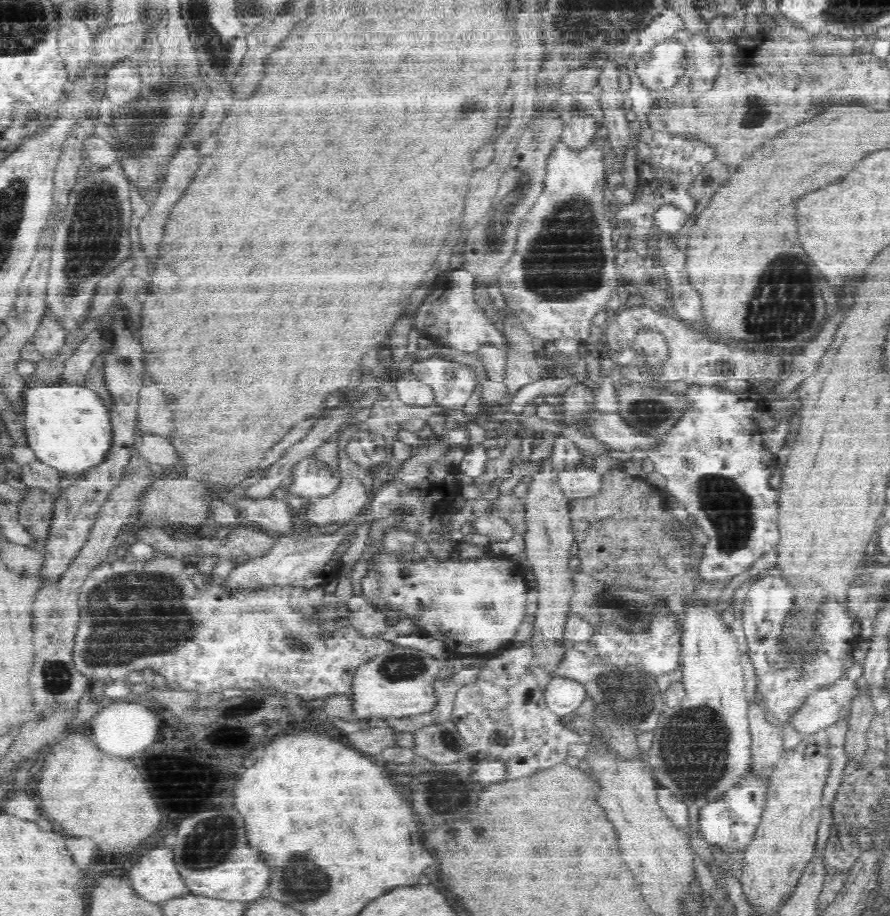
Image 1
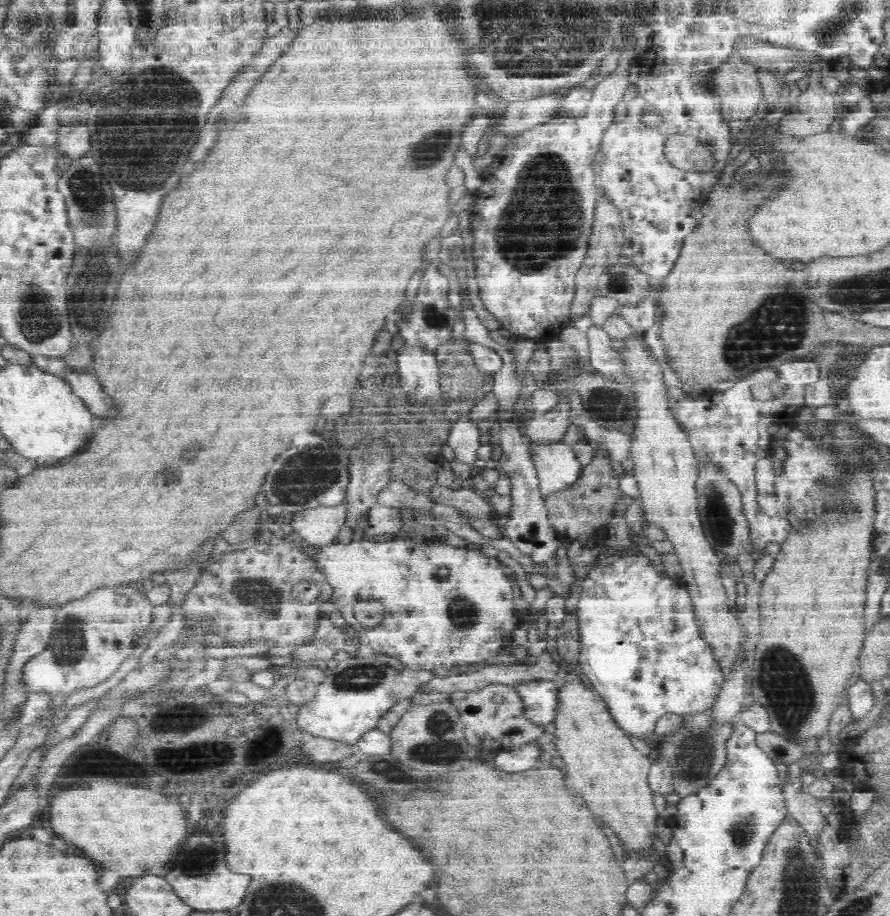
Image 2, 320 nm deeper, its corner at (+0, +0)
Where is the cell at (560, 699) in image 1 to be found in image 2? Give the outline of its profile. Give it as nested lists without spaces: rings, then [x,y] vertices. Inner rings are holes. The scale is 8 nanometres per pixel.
[[[538,680],[515,686],[526,705],[526,716],[536,724],[554,722],[559,707],[559,688],[553,680]]]

